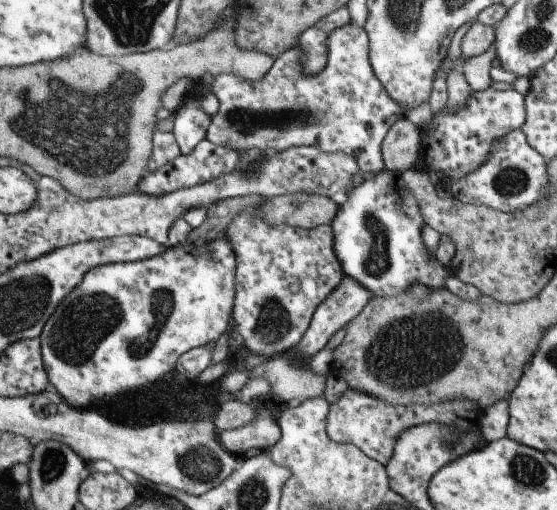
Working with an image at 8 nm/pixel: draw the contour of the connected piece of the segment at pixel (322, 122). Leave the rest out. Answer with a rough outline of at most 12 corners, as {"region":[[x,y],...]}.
{"region":[[363,28],[298,43],[255,80],[210,86],[205,139],[264,153],[314,146],[385,169],[406,117],[374,75]]}

